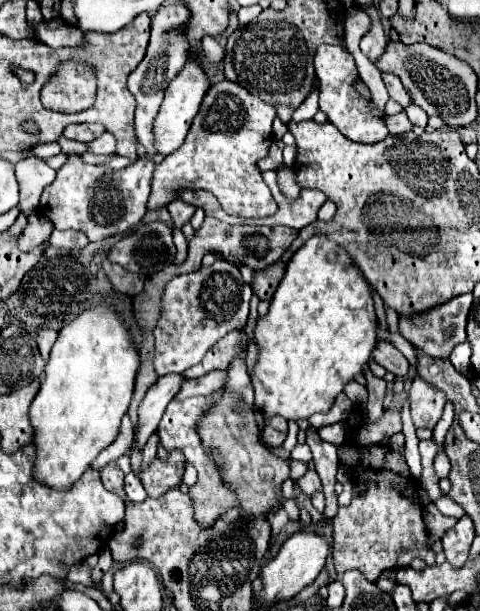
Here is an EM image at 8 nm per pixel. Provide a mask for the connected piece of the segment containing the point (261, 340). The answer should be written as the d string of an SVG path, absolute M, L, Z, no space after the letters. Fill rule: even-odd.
M319 234L309 238L293 254L277 286L277 294L271 298L269 314L257 320L255 342L259 346L259 360L251 372L251 382L255 388L255 406L263 410L265 418L281 414L285 420L301 420L315 412L325 414L331 410L333 400L343 392L345 384L355 380L357 374L363 374L379 342L373 288L339 242L331 242L331 238Z

